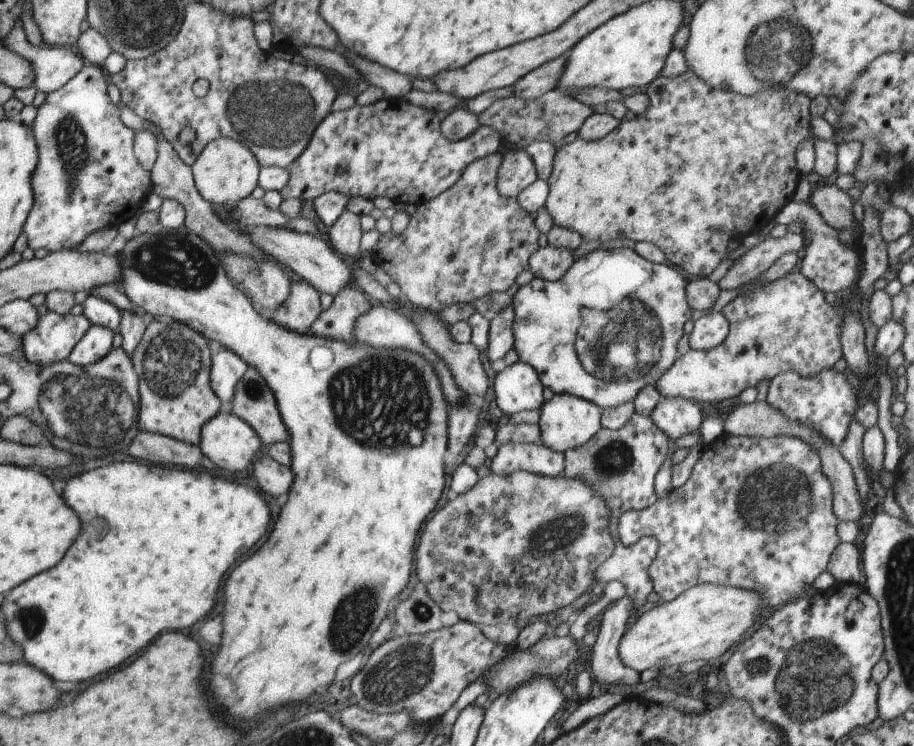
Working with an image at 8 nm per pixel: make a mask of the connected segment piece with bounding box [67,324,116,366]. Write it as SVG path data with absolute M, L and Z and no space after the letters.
M92 325L83 339L76 343L67 359L76 366L88 366L88 364L102 360L113 348L115 333L106 326Z

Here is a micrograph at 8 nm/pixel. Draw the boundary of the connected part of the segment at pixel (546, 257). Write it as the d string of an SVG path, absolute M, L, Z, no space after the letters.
M546 245L539 247L529 260L529 270L535 277L545 281L560 280L575 263L574 250Z

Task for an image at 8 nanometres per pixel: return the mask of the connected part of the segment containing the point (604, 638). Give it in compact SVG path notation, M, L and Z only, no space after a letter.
M626 595L617 600L614 606L610 606L608 610L606 609L604 614L601 614L602 620L599 622L600 631L594 646L591 648L591 672L593 680L598 682L598 684L602 684L606 689L614 684L634 685L642 683L640 673L634 670L634 668L624 666L618 654L622 635L635 617L632 608L634 606L630 606L630 599Z

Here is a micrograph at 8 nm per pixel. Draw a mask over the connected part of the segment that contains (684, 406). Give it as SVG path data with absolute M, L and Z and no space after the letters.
M662 397L652 410L652 422L673 442L675 439L692 434L703 424L702 410L695 402L683 398Z

